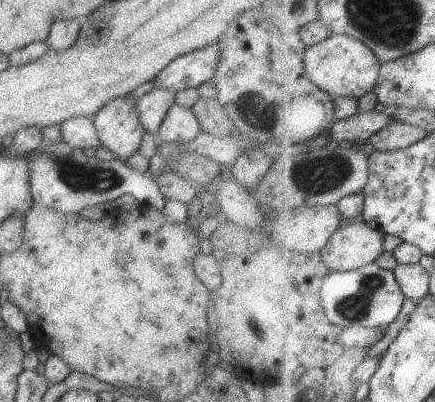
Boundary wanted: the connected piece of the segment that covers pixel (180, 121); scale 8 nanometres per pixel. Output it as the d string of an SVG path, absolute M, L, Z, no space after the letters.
M174 104L162 120L156 136L159 141L186 143L201 132L201 125L192 108Z

